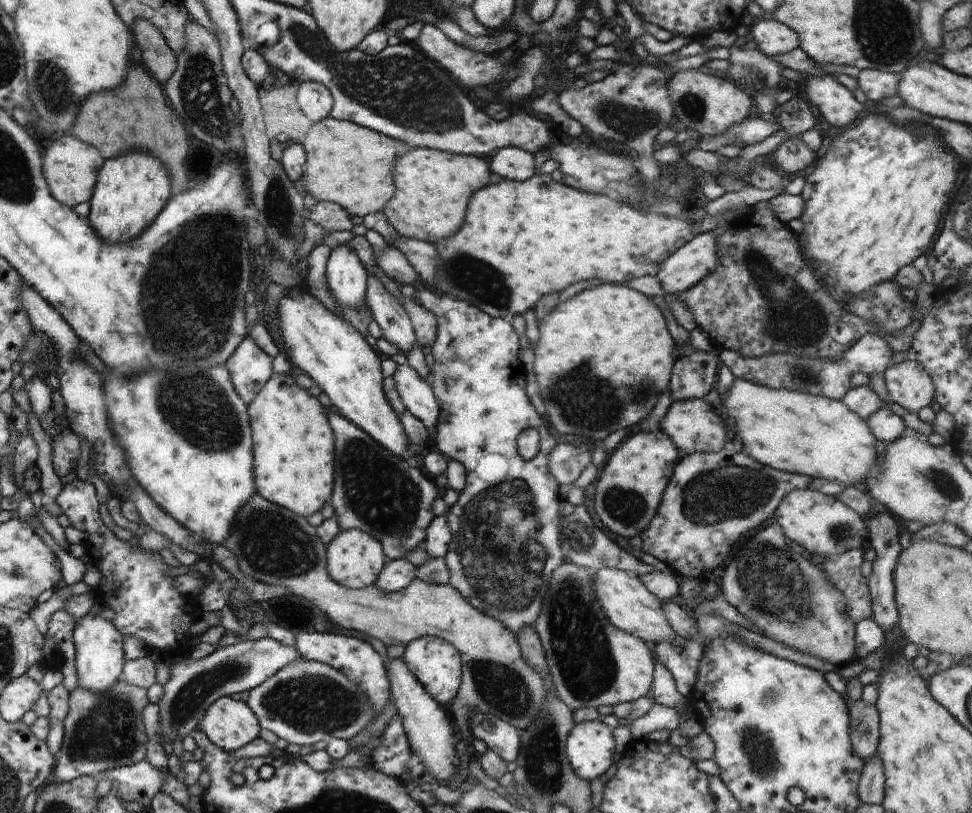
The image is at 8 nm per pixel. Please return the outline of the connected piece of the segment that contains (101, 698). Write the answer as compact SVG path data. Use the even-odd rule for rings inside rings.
M118 680L100 695L76 686L68 696L68 714L63 722L64 740L57 754L54 782L64 784L80 776L99 776L112 768L146 761L147 736L142 712L148 704L147 689L130 686L124 680Z

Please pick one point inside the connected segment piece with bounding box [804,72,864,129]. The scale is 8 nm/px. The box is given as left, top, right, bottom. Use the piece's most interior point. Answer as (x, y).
(836, 103)

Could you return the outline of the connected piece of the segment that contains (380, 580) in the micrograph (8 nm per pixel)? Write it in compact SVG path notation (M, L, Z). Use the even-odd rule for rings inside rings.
M389 559L378 575L376 586L388 594L404 590L416 578L415 570L407 559Z

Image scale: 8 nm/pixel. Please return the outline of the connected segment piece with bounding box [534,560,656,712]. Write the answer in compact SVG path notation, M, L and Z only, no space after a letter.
M564 560L550 576L548 590L534 626L546 655L546 666L558 698L572 710L598 706L616 706L648 694L652 688L656 656L653 647L643 640L618 630L600 611L600 602L594 592L594 571Z

